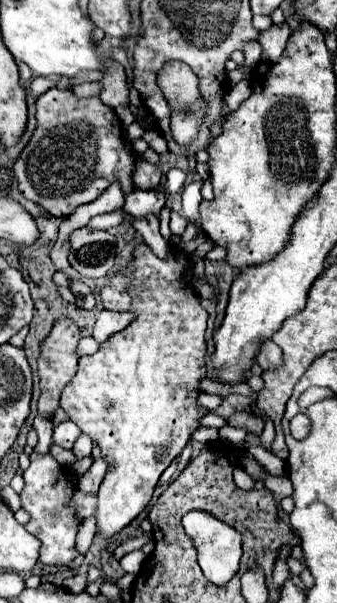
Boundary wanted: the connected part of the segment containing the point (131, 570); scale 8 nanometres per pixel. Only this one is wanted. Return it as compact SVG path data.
M133 550L133 552L125 554L125 556L119 560L119 564L121 564L121 568L123 568L127 574L137 574L139 568L141 568L141 564L143 564L143 560L145 560L145 552L143 552L143 550Z

